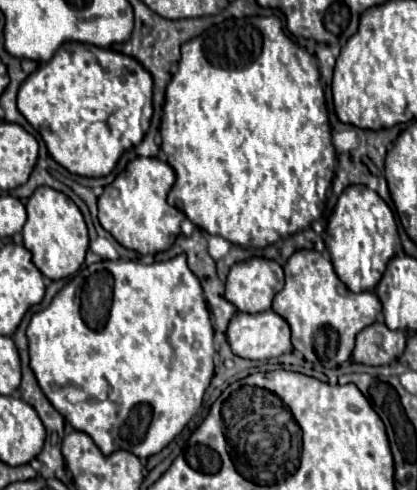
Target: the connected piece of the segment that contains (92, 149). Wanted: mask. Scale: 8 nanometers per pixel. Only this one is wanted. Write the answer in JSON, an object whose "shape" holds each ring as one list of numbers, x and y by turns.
{"shape":[[69,41,59,47,51,61,43,63,37,71,33,71,33,75,29,75,29,79,25,79,17,95,17,109,39,131,49,155,61,167,83,177,105,177,115,169,121,155,127,149,139,145,147,133,153,113,151,93,153,79,139,61,109,49,97,49,87,43]]}

